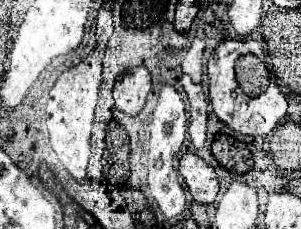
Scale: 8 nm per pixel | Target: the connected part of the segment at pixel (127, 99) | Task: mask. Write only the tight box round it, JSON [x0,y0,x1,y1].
[113,68,151,116]

